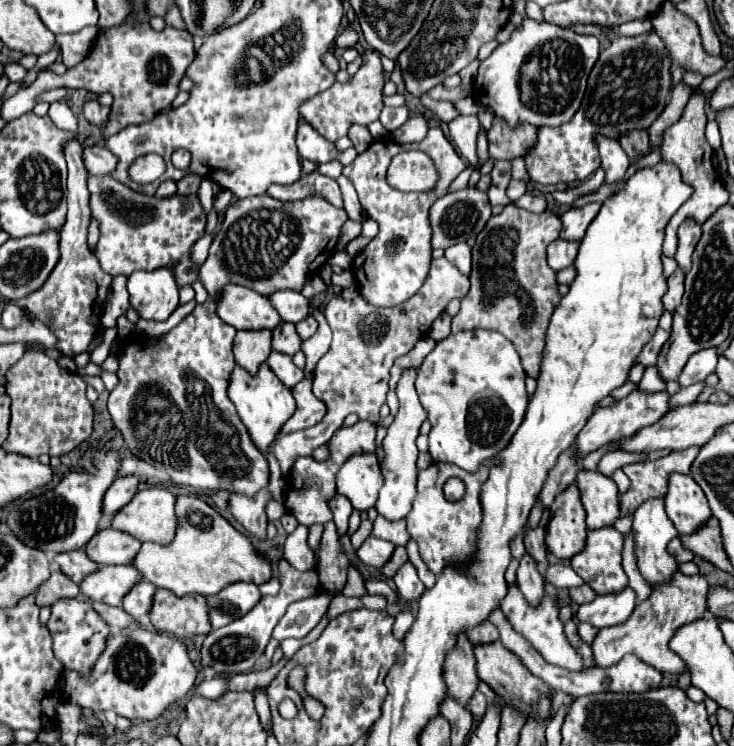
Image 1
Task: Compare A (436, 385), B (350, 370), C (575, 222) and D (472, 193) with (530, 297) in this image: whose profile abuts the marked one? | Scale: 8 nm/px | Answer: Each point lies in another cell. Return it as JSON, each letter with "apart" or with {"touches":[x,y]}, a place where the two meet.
{"A":{"touches":[504,337]},"B":{"touches":[469,287]},"C":{"touches":[561,227]},"D":{"touches":[483,227]}}

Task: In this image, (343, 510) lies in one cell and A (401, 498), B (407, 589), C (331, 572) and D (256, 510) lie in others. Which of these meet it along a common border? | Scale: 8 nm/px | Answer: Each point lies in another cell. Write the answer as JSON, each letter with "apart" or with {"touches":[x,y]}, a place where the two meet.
{"A":"apart","B":"apart","C":{"touches":[336,527]},"D":"apart"}

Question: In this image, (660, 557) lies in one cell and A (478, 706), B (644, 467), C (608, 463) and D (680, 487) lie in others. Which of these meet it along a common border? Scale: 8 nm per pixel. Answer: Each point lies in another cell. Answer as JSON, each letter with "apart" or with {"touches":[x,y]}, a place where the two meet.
{"A":"apart","B":{"touches":[647,499]},"C":"apart","D":{"touches":[668,518]}}

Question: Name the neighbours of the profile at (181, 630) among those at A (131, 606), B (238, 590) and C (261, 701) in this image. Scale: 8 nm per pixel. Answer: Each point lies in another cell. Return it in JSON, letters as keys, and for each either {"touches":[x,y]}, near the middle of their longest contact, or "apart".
{"A":{"touches":[151,603]},"B":{"touches":[208,613]},"C":"apart"}

